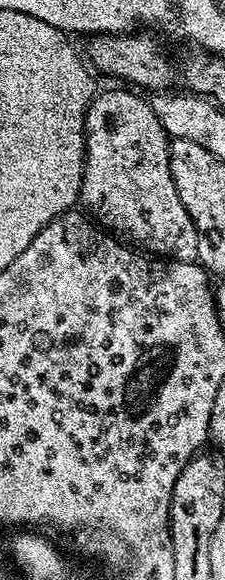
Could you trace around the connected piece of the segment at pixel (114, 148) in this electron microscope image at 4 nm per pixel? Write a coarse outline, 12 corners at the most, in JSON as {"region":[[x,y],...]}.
{"region":[[100,91],[82,207],[160,258],[198,261],[150,103]]}

